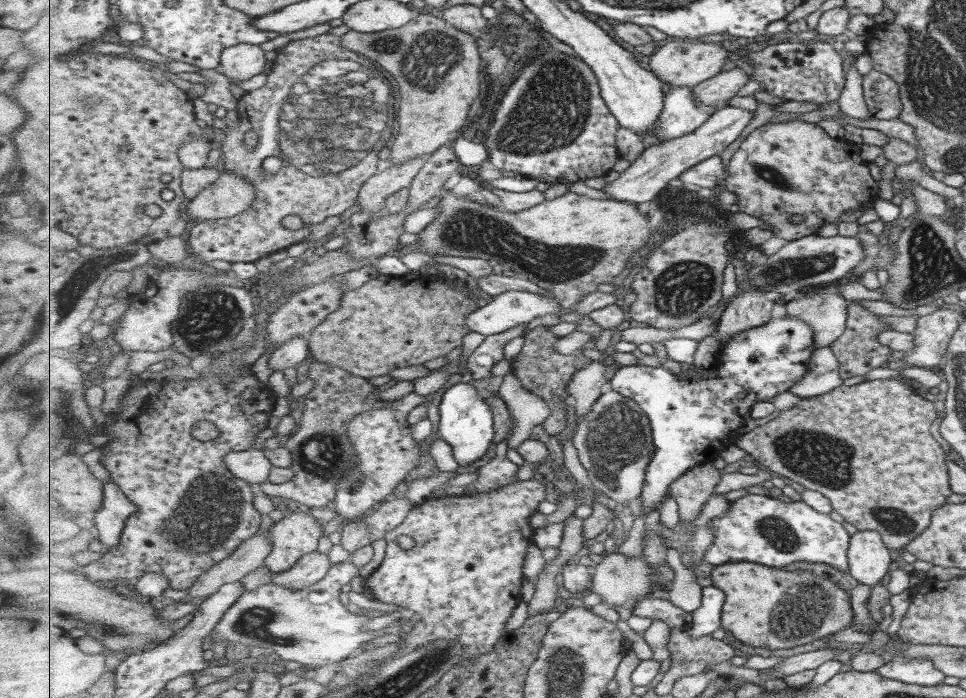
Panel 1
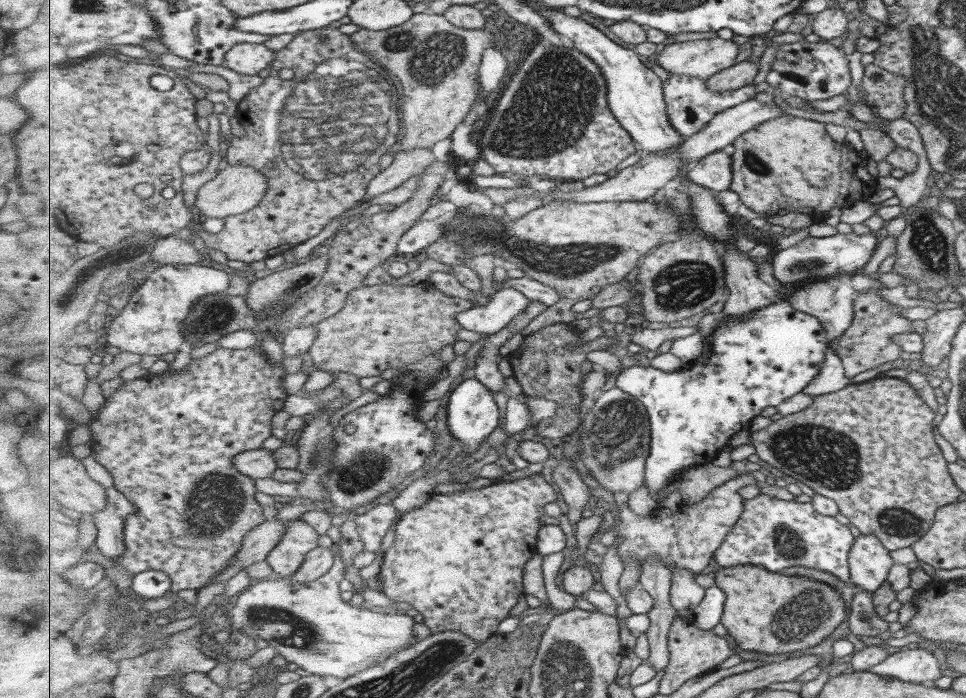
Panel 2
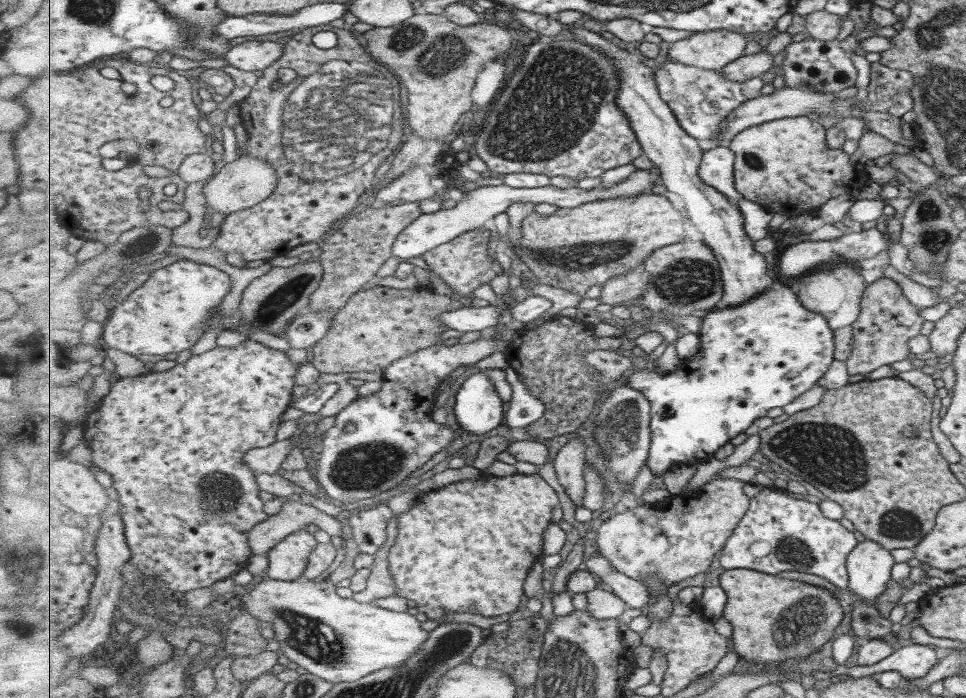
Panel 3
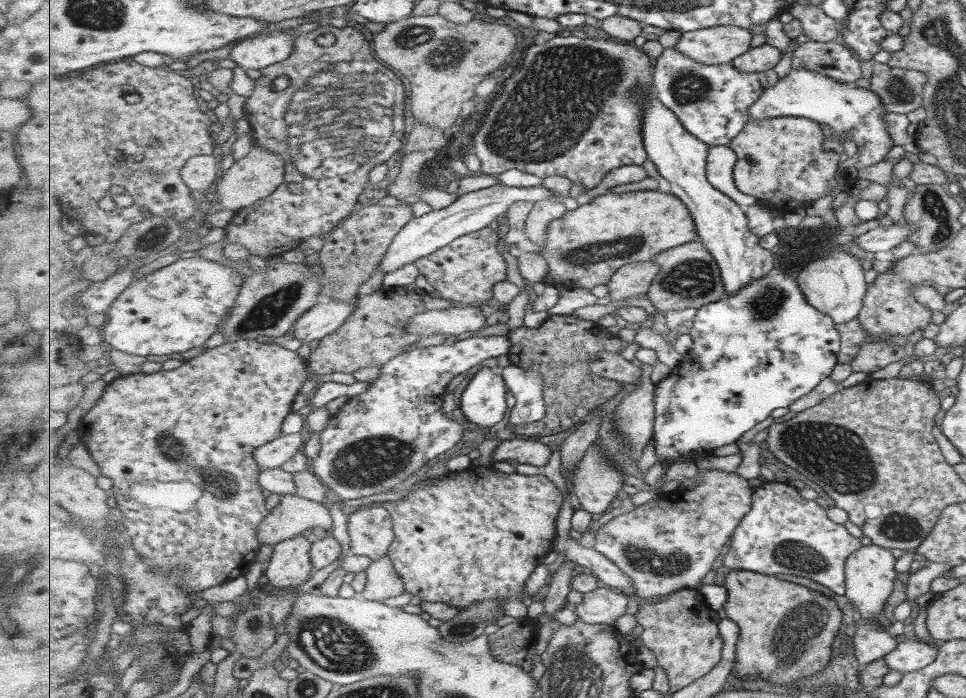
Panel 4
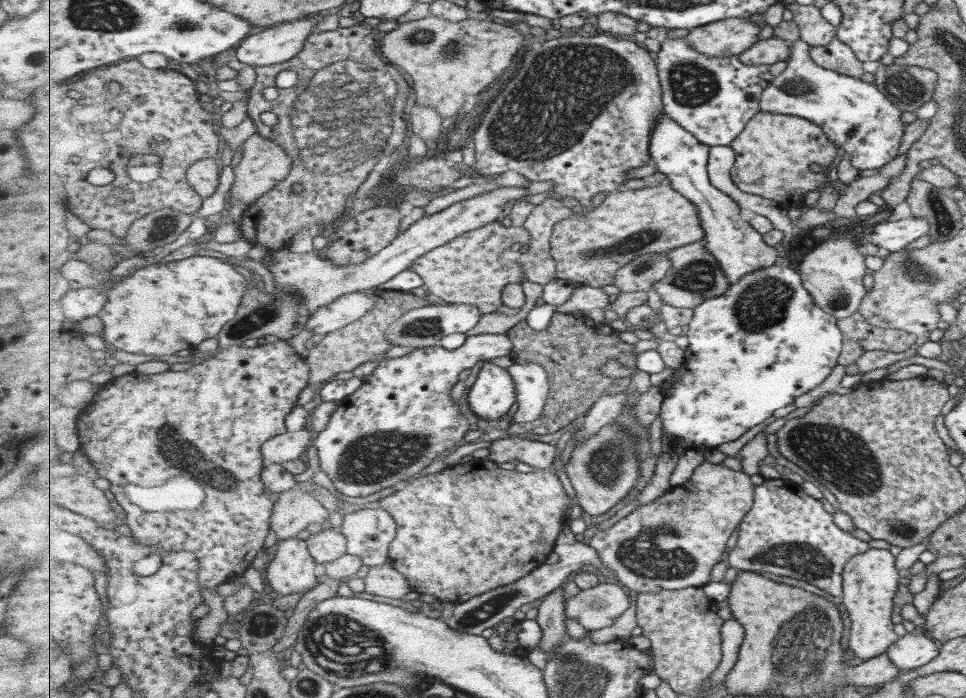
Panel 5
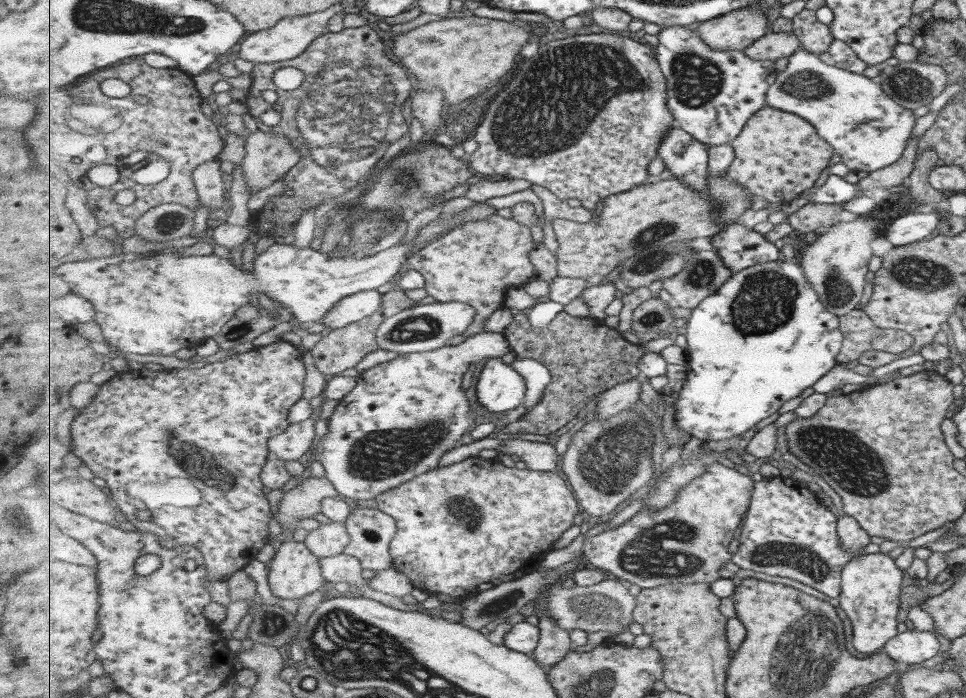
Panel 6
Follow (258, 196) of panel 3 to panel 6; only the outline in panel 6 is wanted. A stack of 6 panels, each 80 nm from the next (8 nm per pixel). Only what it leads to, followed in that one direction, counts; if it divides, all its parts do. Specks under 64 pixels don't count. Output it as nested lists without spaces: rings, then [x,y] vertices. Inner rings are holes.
[[[258,130],[249,134],[245,141],[242,173],[253,196],[288,176],[300,161],[300,151],[288,136]]]

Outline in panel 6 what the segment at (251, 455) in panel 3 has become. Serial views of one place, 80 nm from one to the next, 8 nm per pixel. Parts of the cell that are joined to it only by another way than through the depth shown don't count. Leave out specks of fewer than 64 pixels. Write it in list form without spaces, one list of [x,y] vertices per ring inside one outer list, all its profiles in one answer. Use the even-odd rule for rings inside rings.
[[[316,414],[299,424],[290,424],[288,429],[270,439],[269,458],[279,460],[299,460],[303,454],[307,454],[309,449],[315,446],[317,434],[315,434],[315,424],[317,424]]]

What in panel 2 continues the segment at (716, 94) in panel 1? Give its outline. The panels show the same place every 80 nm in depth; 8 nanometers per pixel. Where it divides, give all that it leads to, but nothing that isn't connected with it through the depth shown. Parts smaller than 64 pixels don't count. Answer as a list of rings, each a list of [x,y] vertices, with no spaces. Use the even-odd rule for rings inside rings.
[[[745,60],[727,68],[725,71],[717,72],[717,75],[709,79],[707,85],[713,93],[735,91],[751,85],[757,74],[759,74],[759,60],[758,63]]]

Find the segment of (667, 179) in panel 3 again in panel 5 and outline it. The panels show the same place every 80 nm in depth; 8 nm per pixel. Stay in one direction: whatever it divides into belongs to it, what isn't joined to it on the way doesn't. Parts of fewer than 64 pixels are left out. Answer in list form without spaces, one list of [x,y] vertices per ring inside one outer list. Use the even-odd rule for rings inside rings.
[[[665,115],[663,120],[659,120],[659,126],[655,128],[650,153],[657,170],[670,180],[669,184],[675,186],[675,190],[679,190],[679,193],[683,193],[687,199],[695,202],[706,229],[704,238],[706,248],[719,261],[730,285],[739,282],[750,272],[769,268],[782,260],[781,253],[773,246],[765,244],[763,233],[760,233],[751,222],[743,220],[738,203],[710,182],[708,172],[710,147]]]

